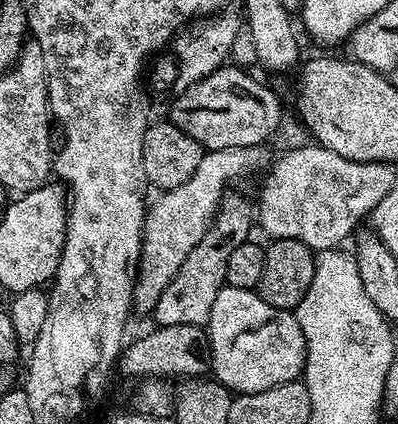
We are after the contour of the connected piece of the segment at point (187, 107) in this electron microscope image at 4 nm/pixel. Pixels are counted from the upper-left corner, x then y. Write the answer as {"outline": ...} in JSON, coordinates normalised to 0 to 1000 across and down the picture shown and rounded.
{"outline":[[[563,151],[437,226],[425,283],[455,311],[465,311],[513,356],[555,349],[616,349],[656,344],[691,316],[711,278],[711,250],[701,231],[661,193],[631,175],[598,165],[583,151]]]}

